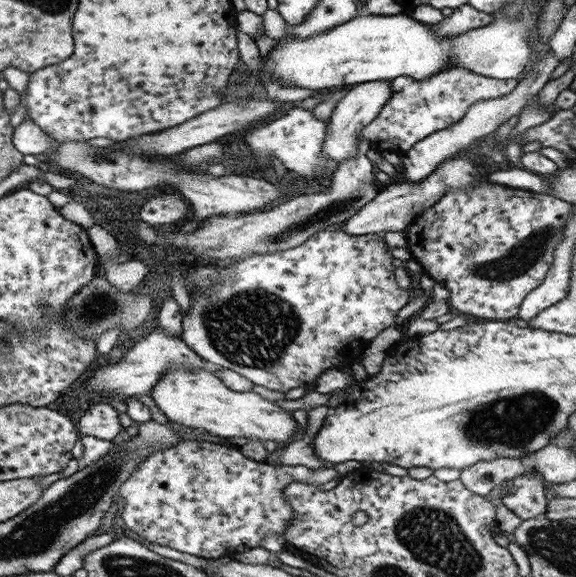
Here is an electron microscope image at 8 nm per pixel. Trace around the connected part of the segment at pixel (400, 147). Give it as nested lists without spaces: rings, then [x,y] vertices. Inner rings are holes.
[[[446,67],[426,79],[410,79],[402,75],[390,80],[390,98],[382,104],[376,117],[358,131],[358,143],[362,139],[368,141],[374,151],[390,151],[400,154],[408,151],[410,146],[424,139],[432,132],[442,130],[458,122],[470,108],[470,104],[478,100],[498,98],[514,89],[517,79],[491,80],[476,75],[464,67]]]

